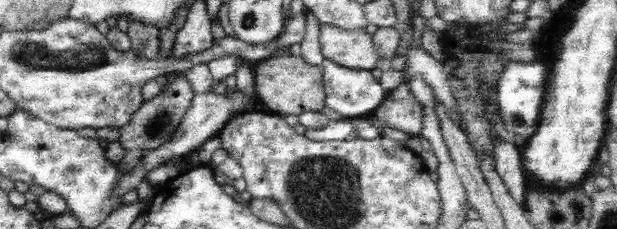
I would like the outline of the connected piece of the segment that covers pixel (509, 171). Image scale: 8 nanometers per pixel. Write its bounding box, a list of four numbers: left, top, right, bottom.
[495,136,527,206]

